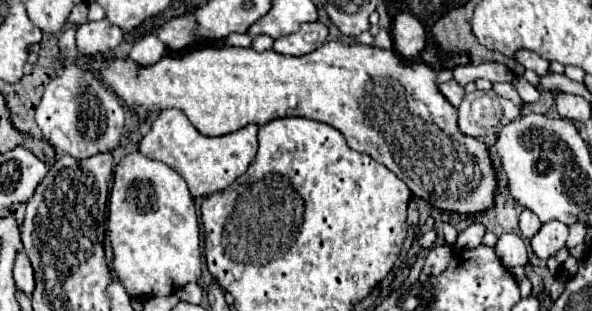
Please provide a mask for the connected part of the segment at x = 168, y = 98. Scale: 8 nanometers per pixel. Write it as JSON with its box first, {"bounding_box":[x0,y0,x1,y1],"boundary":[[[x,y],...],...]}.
{"bounding_box":[93,42,497,216],"boundary":[[[325,42],[323,46],[319,46],[317,50],[305,54],[305,56],[283,56],[283,54],[277,54],[273,50],[267,50],[267,52],[255,52],[251,48],[199,48],[199,50],[191,50],[191,52],[185,52],[183,56],[165,56],[161,58],[157,64],[153,64],[151,68],[137,68],[131,60],[111,60],[111,62],[105,62],[105,60],[99,60],[93,62],[93,68],[95,72],[101,72],[101,80],[111,86],[117,96],[129,104],[141,118],[145,118],[149,112],[159,112],[163,108],[179,108],[185,112],[185,116],[191,120],[191,124],[205,136],[223,136],[223,134],[229,134],[229,132],[235,132],[247,124],[267,124],[271,120],[277,120],[277,118],[285,118],[285,116],[303,116],[303,118],[309,118],[309,120],[317,120],[317,122],[323,122],[323,124],[329,124],[333,128],[337,128],[345,138],[347,138],[347,144],[357,150],[357,152],[365,152],[369,154],[371,158],[375,158],[377,162],[385,164],[399,180],[403,180],[409,190],[413,192],[413,196],[417,198],[423,198],[427,200],[431,206],[443,210],[443,212],[457,212],[461,216],[467,216],[467,214],[475,214],[475,212],[487,212],[495,206],[495,196],[497,196],[497,174],[495,174],[495,168],[493,168],[493,160],[491,160],[491,152],[489,150],[481,150],[481,142],[479,138],[471,138],[471,136],[465,136],[459,126],[457,126],[457,108],[451,106],[449,102],[443,100],[443,94],[439,92],[439,86],[437,86],[437,70],[431,68],[429,64],[421,62],[421,60],[407,60],[403,58],[401,54],[397,54],[395,50],[385,50],[385,48],[377,48],[377,46],[363,46],[363,44],[341,44],[341,42]]]}

